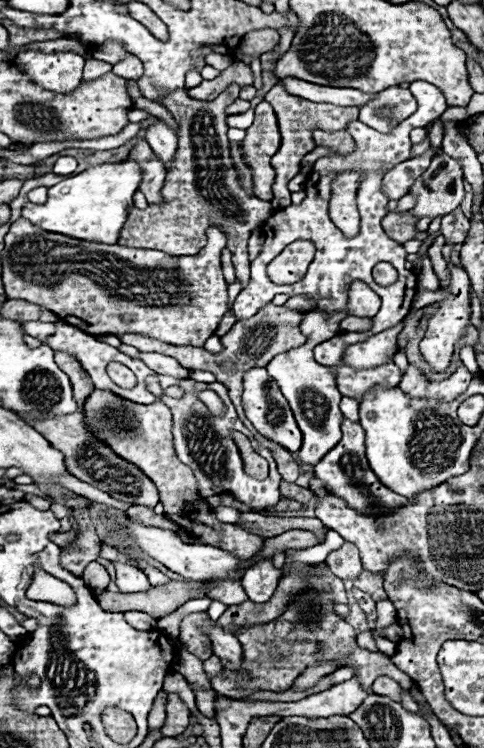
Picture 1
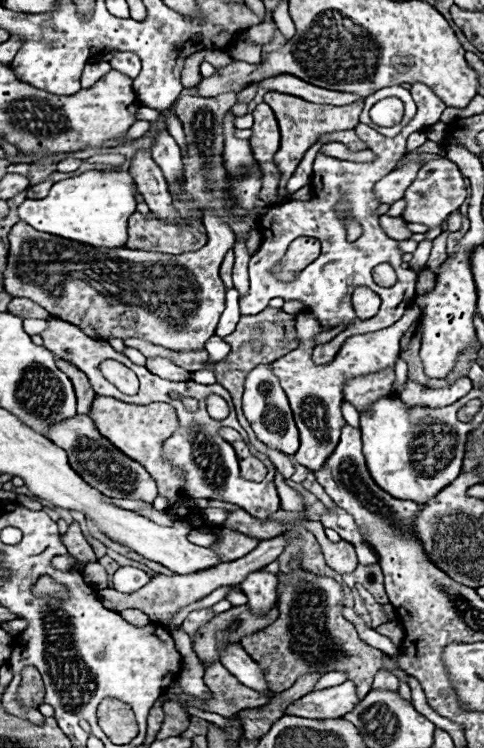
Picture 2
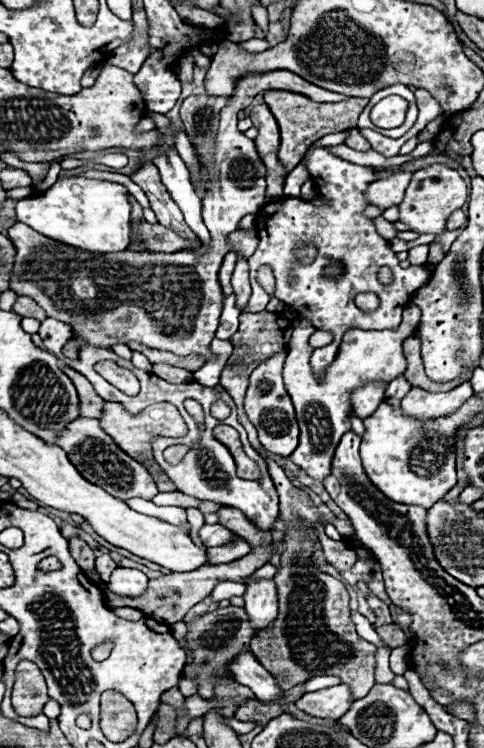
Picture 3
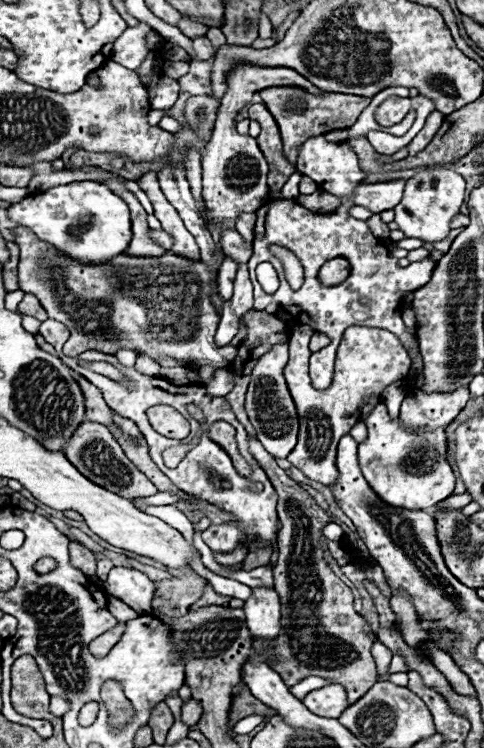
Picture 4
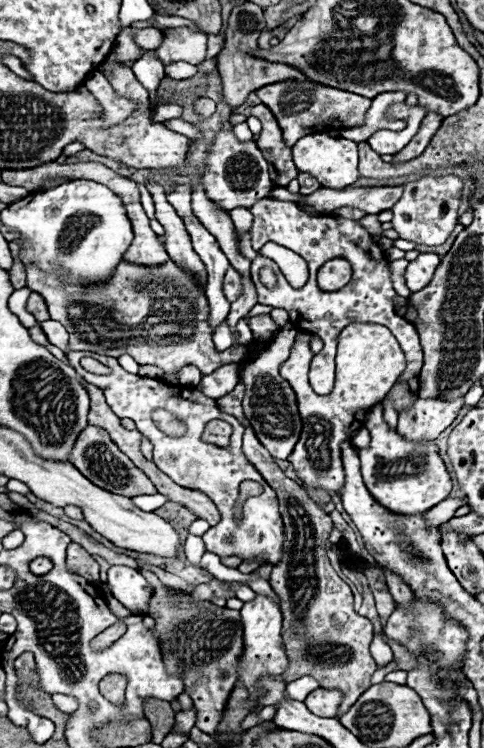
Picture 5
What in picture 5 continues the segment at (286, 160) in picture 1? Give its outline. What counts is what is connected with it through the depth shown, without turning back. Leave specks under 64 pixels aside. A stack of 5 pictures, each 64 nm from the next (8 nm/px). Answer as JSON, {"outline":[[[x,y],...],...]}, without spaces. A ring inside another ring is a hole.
{"outline":[[[286,80],[280,84],[268,84],[260,90],[256,90],[256,96],[262,100],[264,106],[268,106],[272,110],[272,114],[276,116],[280,128],[282,128],[282,136],[284,142],[292,148],[302,136],[314,134],[314,132],[322,132],[322,130],[340,130],[340,128],[352,128],[362,124],[364,120],[364,112],[368,110],[370,98],[352,94],[352,92],[344,92],[338,88],[328,88],[322,84],[312,84],[310,80],[298,82],[298,80]]]}

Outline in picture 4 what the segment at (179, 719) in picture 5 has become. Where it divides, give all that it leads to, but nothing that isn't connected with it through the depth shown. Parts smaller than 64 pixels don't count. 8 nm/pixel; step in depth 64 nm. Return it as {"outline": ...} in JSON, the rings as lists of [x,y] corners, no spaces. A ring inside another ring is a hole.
{"outline":[[[191,698],[182,706],[181,720],[188,727],[191,727],[198,723],[202,712],[200,703]]]}

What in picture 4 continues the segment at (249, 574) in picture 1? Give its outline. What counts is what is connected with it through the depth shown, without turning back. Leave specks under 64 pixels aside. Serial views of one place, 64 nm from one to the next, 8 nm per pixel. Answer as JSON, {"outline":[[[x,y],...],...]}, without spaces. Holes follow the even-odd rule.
{"outline":[[[252,588],[252,596],[244,604],[246,624],[252,640],[274,640],[280,630],[280,600],[274,588]]]}

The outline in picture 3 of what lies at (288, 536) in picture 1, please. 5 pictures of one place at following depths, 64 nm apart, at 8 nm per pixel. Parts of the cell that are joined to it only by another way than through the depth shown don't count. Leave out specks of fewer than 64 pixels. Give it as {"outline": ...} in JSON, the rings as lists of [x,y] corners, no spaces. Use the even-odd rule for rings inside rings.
{"outline":[[[274,544],[270,546],[264,546],[264,548],[254,548],[250,554],[246,554],[244,558],[240,560],[234,560],[234,562],[228,562],[228,564],[216,564],[216,566],[202,566],[202,568],[196,568],[192,572],[172,572],[172,574],[166,574],[166,576],[160,576],[160,578],[152,578],[148,582],[148,590],[138,596],[138,598],[130,598],[130,596],[118,596],[114,592],[106,592],[106,602],[110,608],[124,608],[124,606],[130,606],[130,608],[138,608],[144,612],[146,608],[146,616],[152,618],[152,620],[162,620],[164,624],[174,624],[174,622],[180,622],[186,612],[202,602],[218,582],[244,582],[248,576],[252,576],[260,566],[264,566],[266,562],[270,562],[274,554]]]}

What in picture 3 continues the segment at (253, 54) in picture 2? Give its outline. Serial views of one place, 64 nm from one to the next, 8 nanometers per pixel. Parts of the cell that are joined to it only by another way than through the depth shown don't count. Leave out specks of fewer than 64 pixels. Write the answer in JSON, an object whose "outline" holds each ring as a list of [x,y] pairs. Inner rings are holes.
{"outline":[[[253,38],[246,42],[238,44],[241,49],[244,49],[250,53],[263,52],[269,48],[269,43],[266,39]]]}

